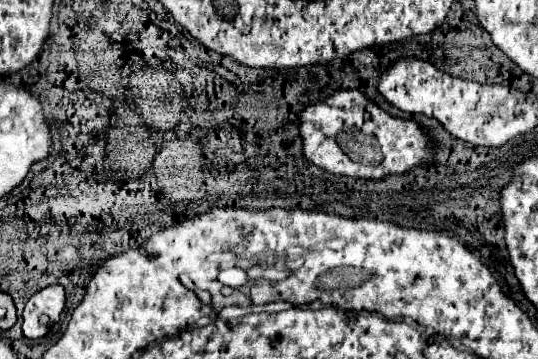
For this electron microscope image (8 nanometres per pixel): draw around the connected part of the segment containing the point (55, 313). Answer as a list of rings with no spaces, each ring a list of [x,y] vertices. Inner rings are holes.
[[[49,285],[35,293],[23,311],[23,335],[41,339],[49,333],[51,325],[59,321],[65,307],[65,291],[61,285]]]

